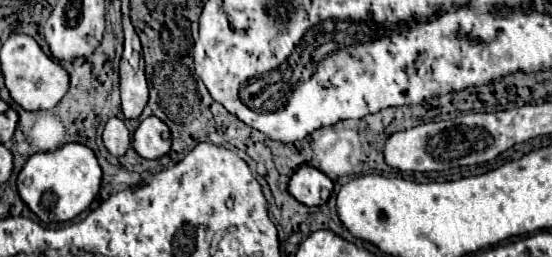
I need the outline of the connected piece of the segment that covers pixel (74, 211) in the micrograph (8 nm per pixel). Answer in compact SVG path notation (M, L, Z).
M80 143L62 145L56 151L32 155L18 173L16 185L20 199L38 215L44 223L62 223L80 215L90 207L100 189L102 169L90 147Z

